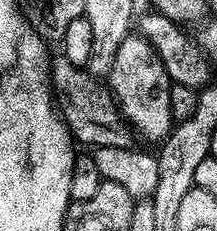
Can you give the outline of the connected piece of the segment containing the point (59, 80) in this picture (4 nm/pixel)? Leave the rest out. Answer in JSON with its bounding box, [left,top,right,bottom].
[50,57,132,148]

